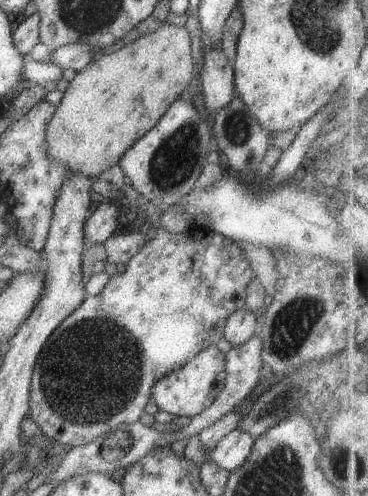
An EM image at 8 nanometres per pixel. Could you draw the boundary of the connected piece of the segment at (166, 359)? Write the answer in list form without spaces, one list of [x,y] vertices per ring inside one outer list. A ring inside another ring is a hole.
[[[157,224],[143,229],[145,229],[146,242],[139,252],[126,262],[127,266],[124,272],[109,277],[98,294],[86,295],[79,306],[67,318],[64,318],[59,326],[55,327],[55,330],[51,331],[35,359],[30,378],[28,416],[44,435],[47,435],[53,442],[58,441],[59,447],[70,448],[84,445],[92,438],[115,429],[119,425],[128,425],[138,421],[141,416],[140,412],[144,410],[144,406],[150,399],[151,387],[154,382],[168,372],[185,365],[202,348],[211,343],[215,345],[222,336],[226,318],[231,312],[244,306],[246,284],[255,276],[237,243],[229,241],[222,234],[207,228],[197,227],[181,234],[171,234],[159,228]]]

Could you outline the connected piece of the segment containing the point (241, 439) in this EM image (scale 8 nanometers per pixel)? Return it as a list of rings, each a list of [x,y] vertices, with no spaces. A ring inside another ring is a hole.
[[[235,429],[228,432],[224,437],[219,439],[208,456],[227,472],[235,470],[243,464],[247,455],[251,452],[254,439],[248,432],[241,429]]]

